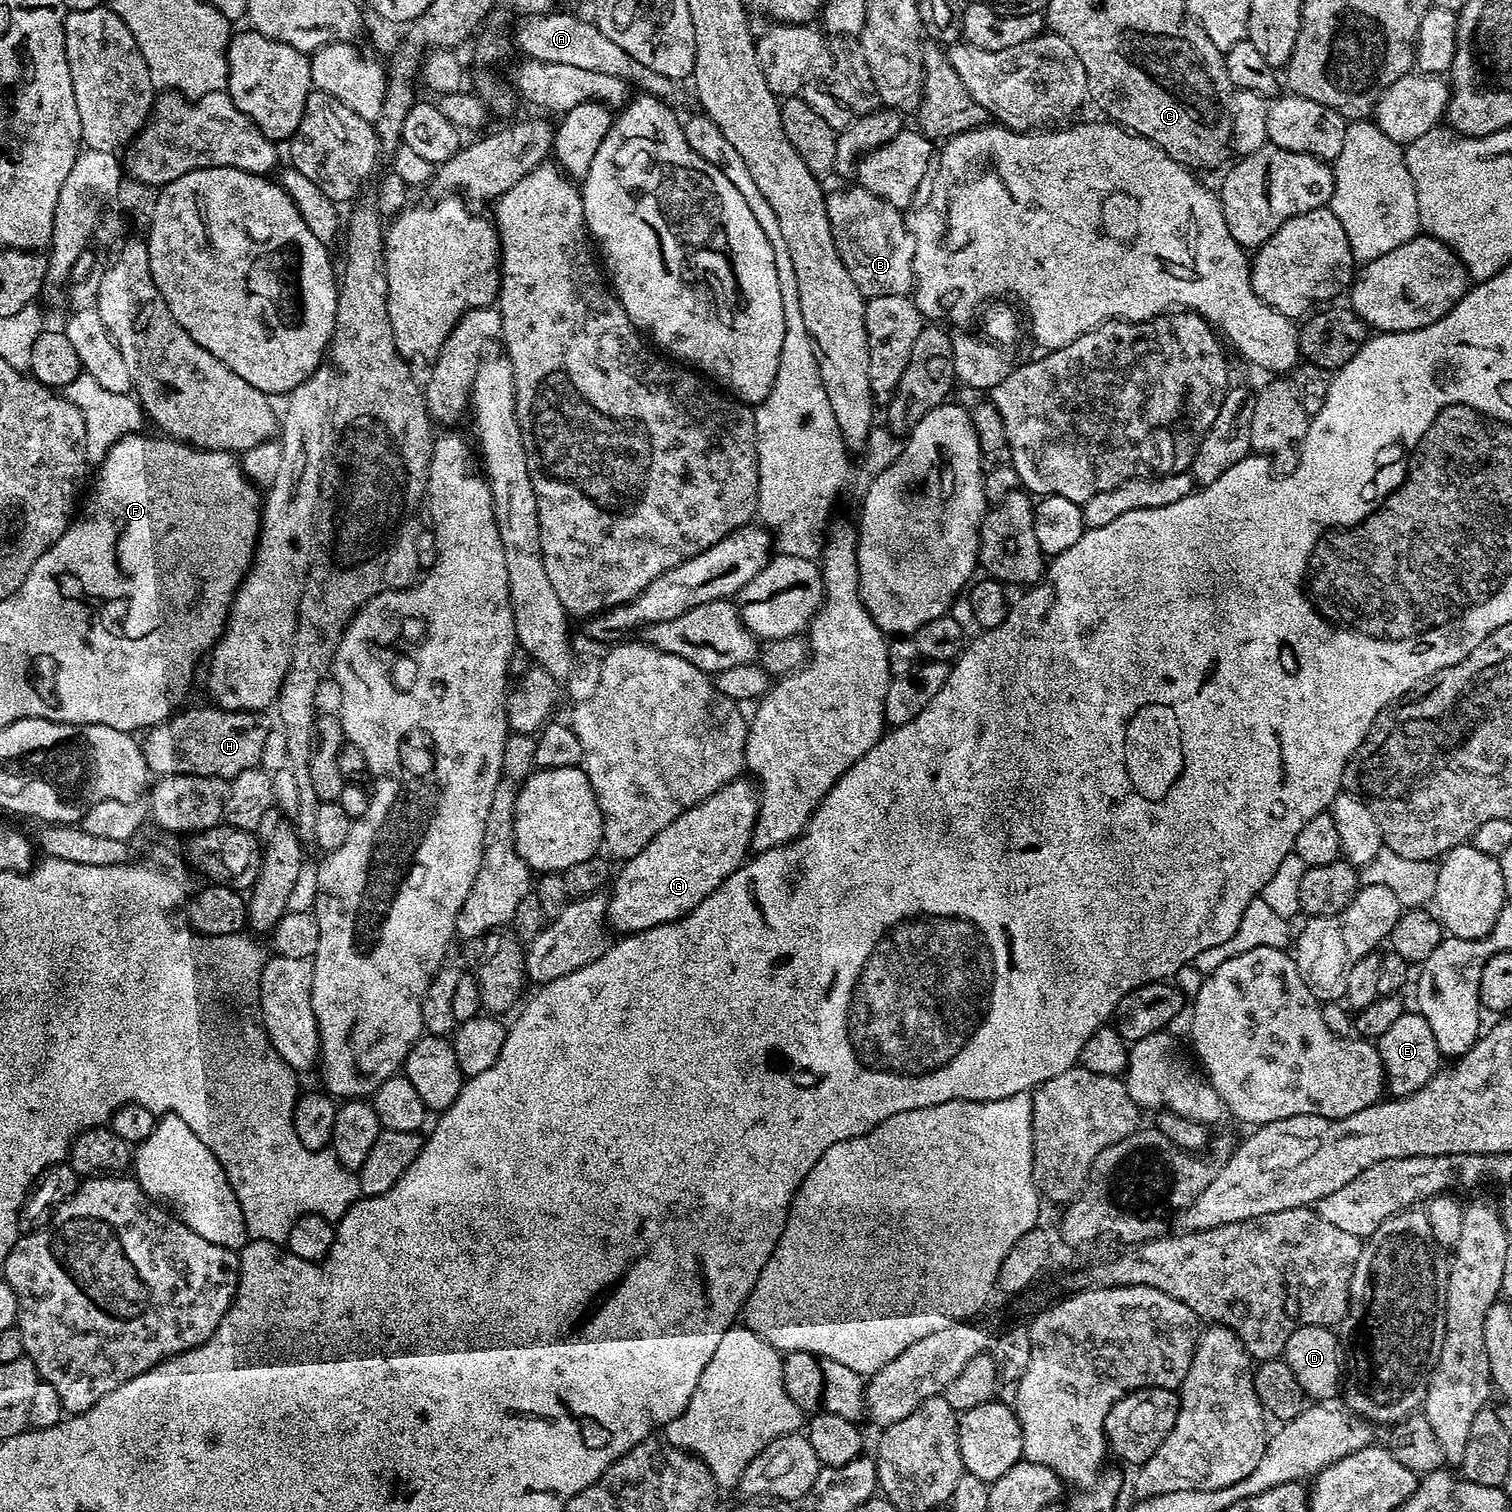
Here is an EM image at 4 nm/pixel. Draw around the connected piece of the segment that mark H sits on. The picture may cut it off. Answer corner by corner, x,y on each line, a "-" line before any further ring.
219,706
175,714
147,729
140,740
149,773
162,776
231,778
261,763
268,744
268,724
255,712
229,712

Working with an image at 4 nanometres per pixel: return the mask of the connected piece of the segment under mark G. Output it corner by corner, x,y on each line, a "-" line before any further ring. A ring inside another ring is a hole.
744,778
729,781
719,788
710,798
698,802
690,810
686,810
666,830
658,830
654,838
634,858
623,861
619,865
620,873
615,873
611,881
612,893
606,896
606,924
616,934
631,934
645,932
654,926
662,926
674,922
685,916
698,902
702,902
731,872
737,872
741,864
745,863
746,850
748,851
752,840
752,827
756,824
758,811
758,796
753,785
747,784

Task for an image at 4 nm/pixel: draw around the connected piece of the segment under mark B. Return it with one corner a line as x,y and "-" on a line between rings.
853,186
845,192
829,191
826,196
826,210
838,254
846,270
850,270
854,286
858,286
865,298
898,296
913,291
914,238
901,209
878,198
878,194
870,194
870,190

